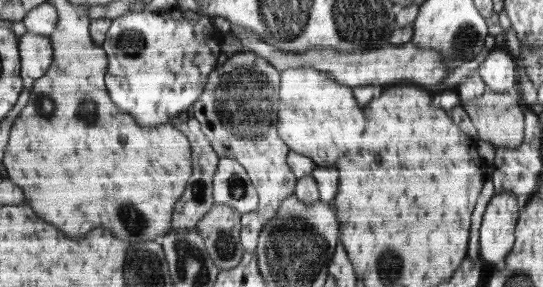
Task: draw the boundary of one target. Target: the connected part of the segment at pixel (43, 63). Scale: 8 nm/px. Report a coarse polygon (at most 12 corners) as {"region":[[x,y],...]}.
{"region":[[20,36],[24,89],[31,91],[53,62],[49,37]]}

